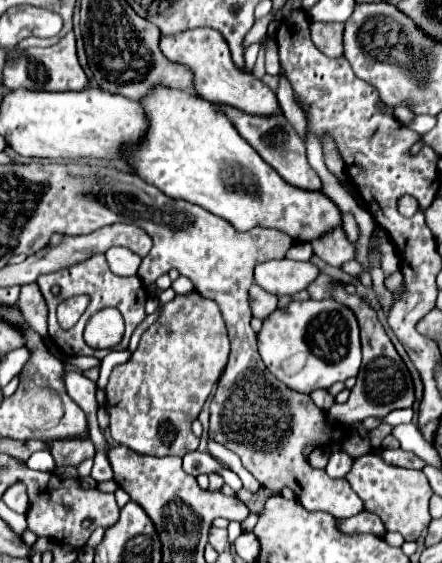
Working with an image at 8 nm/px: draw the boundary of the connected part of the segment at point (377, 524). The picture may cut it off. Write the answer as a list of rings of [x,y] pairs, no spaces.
[[[363,510],[361,514],[357,514],[353,518],[337,520],[337,524],[343,532],[373,532],[377,536],[385,536],[385,526],[383,526],[381,518],[367,510]]]

